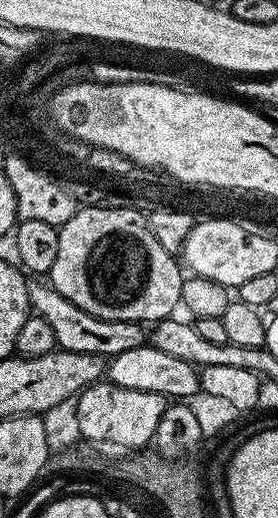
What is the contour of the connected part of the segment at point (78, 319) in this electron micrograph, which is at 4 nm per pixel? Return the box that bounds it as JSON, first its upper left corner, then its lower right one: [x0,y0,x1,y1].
[30,284,144,358]

